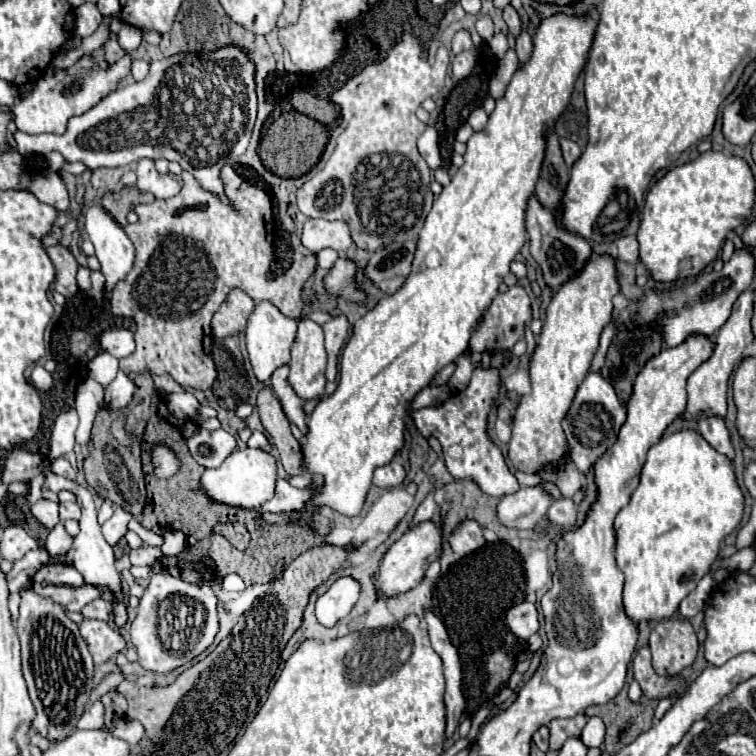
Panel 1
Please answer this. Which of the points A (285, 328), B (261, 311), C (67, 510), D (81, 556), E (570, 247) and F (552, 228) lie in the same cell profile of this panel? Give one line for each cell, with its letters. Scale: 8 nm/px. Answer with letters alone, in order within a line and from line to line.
A B
C
D
E F

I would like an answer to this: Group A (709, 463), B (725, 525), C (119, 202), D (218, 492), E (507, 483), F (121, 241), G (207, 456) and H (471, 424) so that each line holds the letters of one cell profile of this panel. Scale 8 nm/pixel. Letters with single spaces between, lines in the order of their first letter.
A B
C
D
E H
F
G

